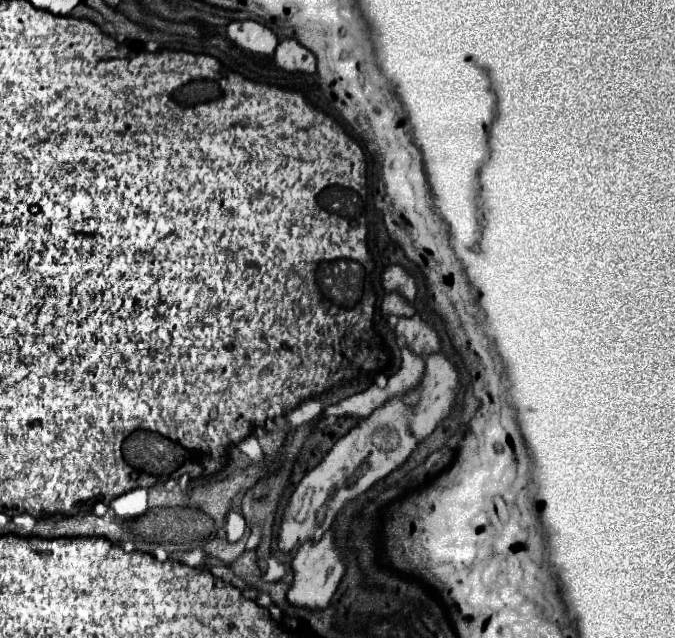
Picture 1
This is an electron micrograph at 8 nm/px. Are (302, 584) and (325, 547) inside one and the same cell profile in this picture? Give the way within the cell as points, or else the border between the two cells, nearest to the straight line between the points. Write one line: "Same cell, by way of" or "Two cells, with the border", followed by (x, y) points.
Same cell, by way of (309, 565)

